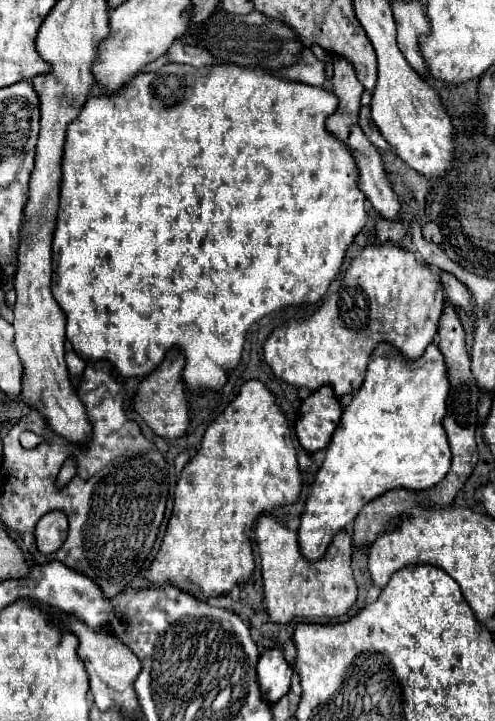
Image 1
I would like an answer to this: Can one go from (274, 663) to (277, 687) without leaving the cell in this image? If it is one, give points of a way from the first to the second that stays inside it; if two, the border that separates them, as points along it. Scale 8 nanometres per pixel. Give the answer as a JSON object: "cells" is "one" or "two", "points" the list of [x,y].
{"cells":"one","points":[[272,673]]}

